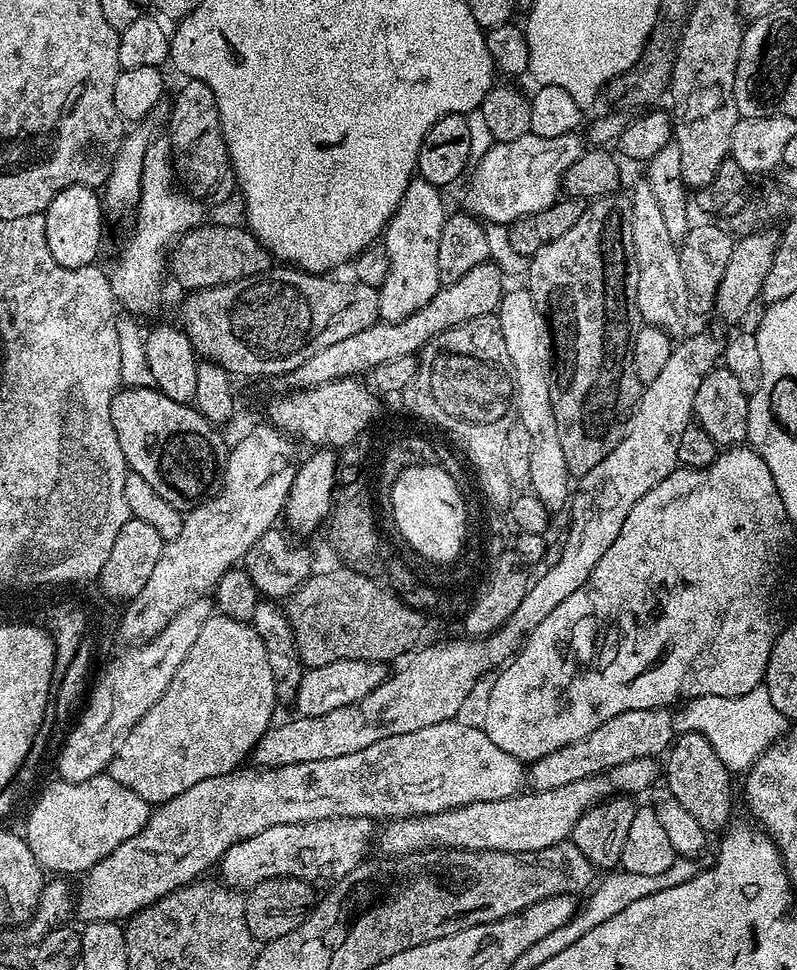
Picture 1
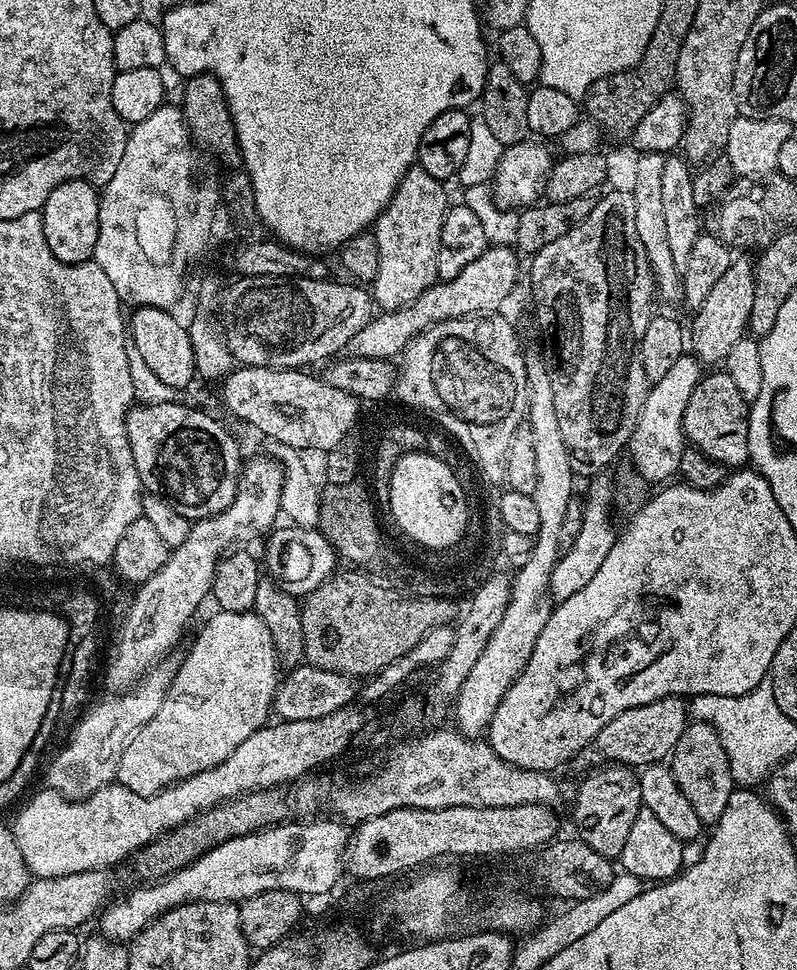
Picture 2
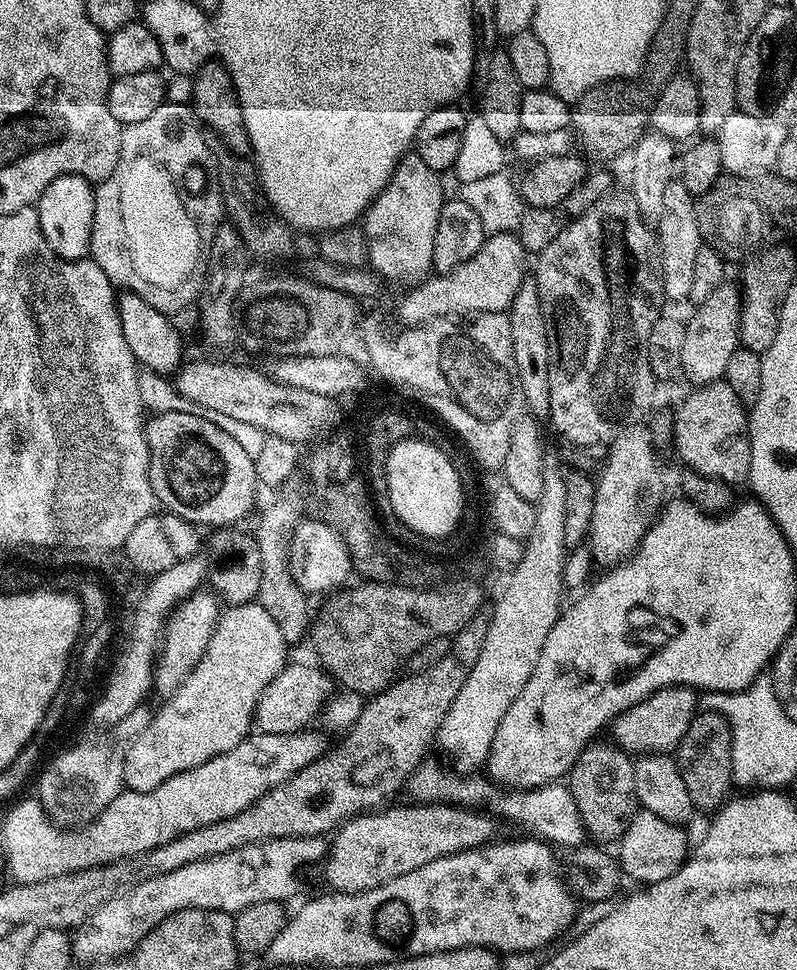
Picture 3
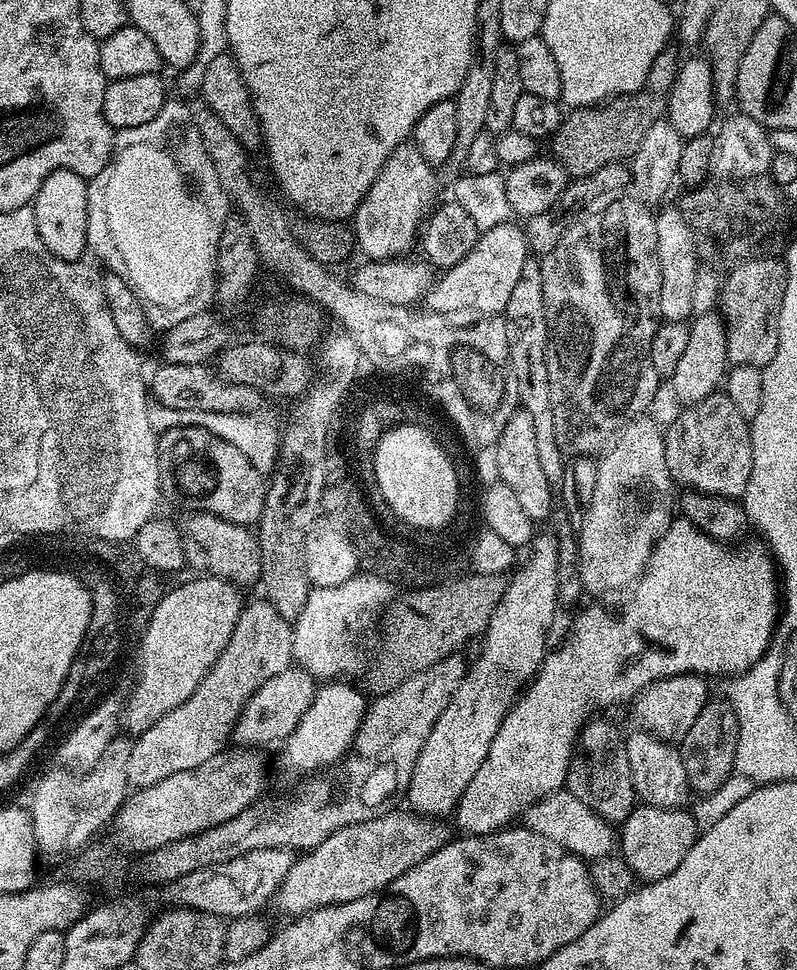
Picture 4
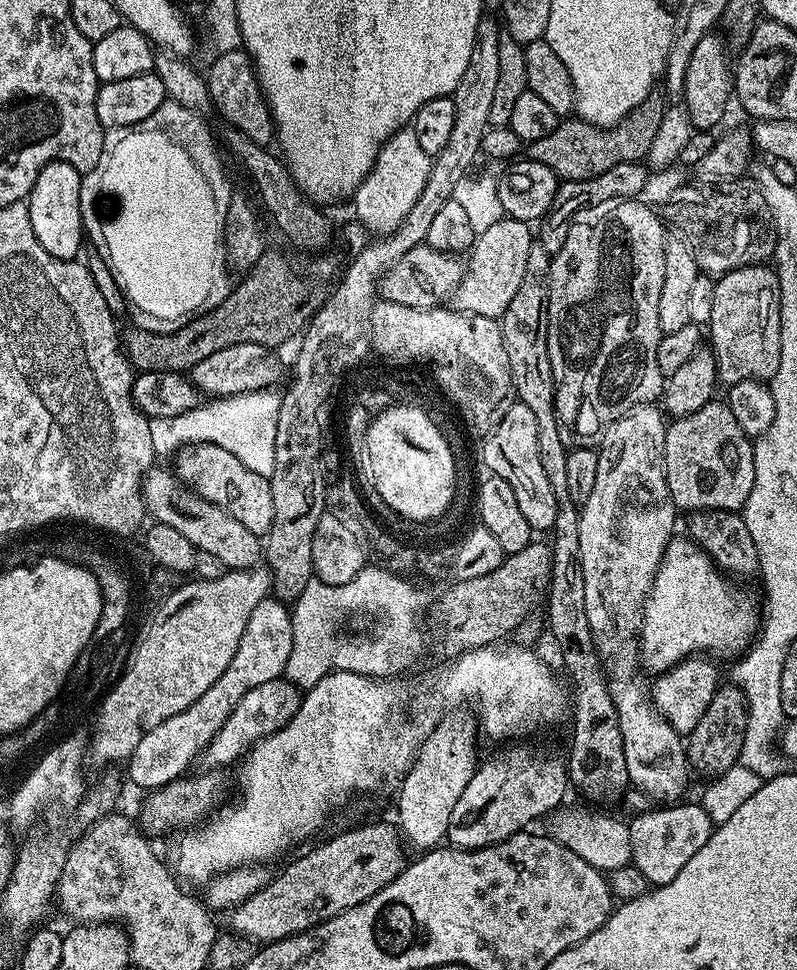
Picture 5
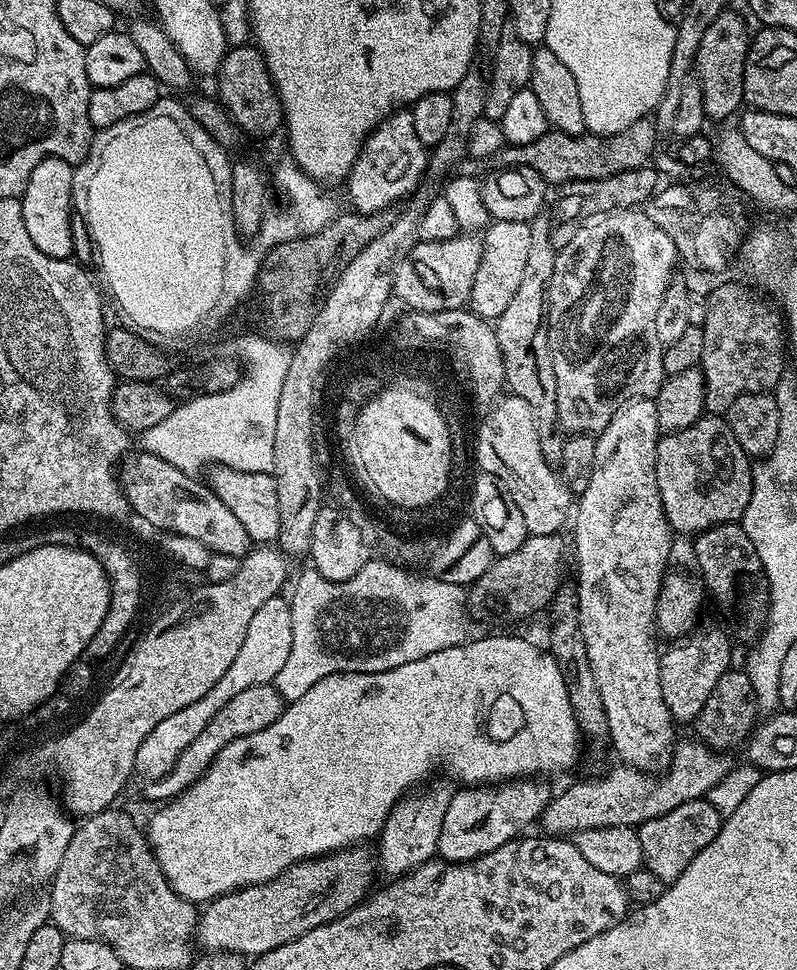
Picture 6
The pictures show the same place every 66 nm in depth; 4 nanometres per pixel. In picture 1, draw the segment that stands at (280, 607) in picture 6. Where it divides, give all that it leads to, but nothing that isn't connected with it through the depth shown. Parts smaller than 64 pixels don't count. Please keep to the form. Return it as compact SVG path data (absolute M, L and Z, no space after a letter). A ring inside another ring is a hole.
M213 614L209 616L206 626L202 626L202 634L198 634L198 642L194 642L194 646L190 650L190 654L186 654L182 666L178 666L178 674L174 674L166 694L162 694L162 698L158 698L158 702L154 702L154 706L150 706L150 710L146 710L144 717L129 732L124 733L120 743L116 745L116 754L106 769L107 775L112 776L114 782L122 782L122 786L126 786L126 790L134 790L134 794L138 794L138 798L142 798L150 806L165 804L178 794L190 790L190 786L194 786L206 778L226 776L229 772L237 771L243 765L240 763L251 757L252 751L256 749L256 744L262 738L262 734L267 732L273 723L272 711L275 708L278 708L278 701L274 686L274 674L270 670L270 661L266 659L266 646L262 642L262 638L258 638L251 623L243 624L234 618Z

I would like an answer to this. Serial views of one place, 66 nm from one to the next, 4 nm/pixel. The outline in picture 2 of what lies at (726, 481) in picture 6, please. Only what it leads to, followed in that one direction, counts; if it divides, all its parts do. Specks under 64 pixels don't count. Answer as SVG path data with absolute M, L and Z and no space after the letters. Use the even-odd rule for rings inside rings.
M712 370L709 374L701 375L694 386L694 394L690 394L690 402L686 402L686 414L682 414L684 438L689 445L695 446L711 458L715 464L723 464L725 469L736 470L749 463L748 459L748 409L750 401L742 398L741 392L723 370Z

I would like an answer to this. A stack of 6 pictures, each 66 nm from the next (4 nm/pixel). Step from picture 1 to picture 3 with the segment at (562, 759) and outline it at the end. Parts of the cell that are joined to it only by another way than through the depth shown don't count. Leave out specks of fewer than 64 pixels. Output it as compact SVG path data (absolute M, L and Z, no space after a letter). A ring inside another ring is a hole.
M682 686L663 688L617 716L610 725L611 739L629 754L672 754L682 742L686 730L690 730L690 722L697 711L698 696L693 689Z

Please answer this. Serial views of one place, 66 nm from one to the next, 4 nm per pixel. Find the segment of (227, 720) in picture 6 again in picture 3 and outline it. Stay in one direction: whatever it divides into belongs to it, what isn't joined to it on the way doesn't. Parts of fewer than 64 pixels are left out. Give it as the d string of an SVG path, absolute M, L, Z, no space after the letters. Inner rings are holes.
M289 662L274 678L274 682L266 686L256 707L254 724L259 731L266 734L302 732L311 725L308 723L315 716L317 719L323 713L324 707L334 695L334 681L323 668L312 664Z

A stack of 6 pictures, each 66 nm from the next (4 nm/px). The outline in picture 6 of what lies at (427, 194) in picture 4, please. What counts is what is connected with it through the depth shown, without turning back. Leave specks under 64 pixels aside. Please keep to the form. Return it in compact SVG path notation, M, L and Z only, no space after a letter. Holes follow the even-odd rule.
M397 110L387 116L367 136L354 166L347 174L346 185L348 196L352 199L351 207L358 212L382 212L399 205L420 184L428 167L428 154L429 149L418 142L411 111Z

